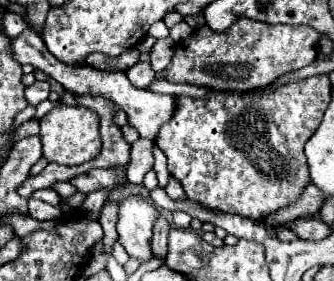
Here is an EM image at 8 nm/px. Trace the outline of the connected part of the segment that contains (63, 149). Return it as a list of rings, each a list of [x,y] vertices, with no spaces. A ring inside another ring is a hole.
[[[57,105],[53,107],[41,121],[39,121],[39,137],[43,141],[43,157],[47,161],[59,163],[59,165],[81,165],[85,161],[95,159],[99,155],[101,147],[101,135],[99,135],[99,115],[85,107],[69,107],[69,105]]]

